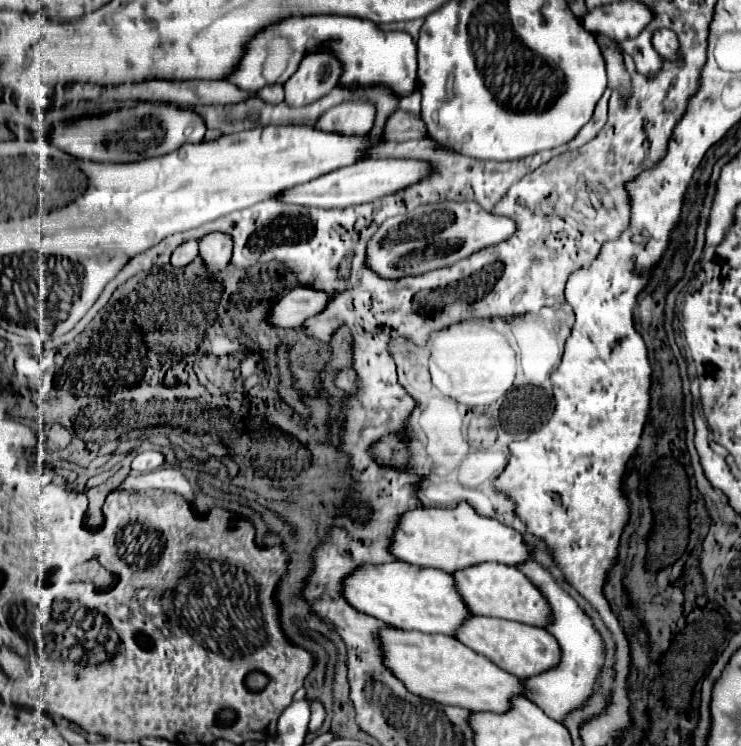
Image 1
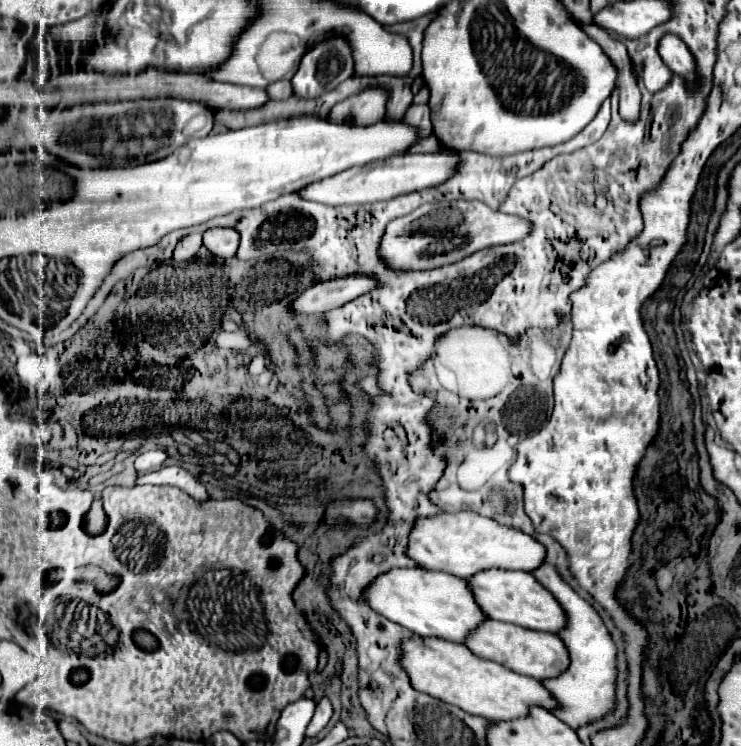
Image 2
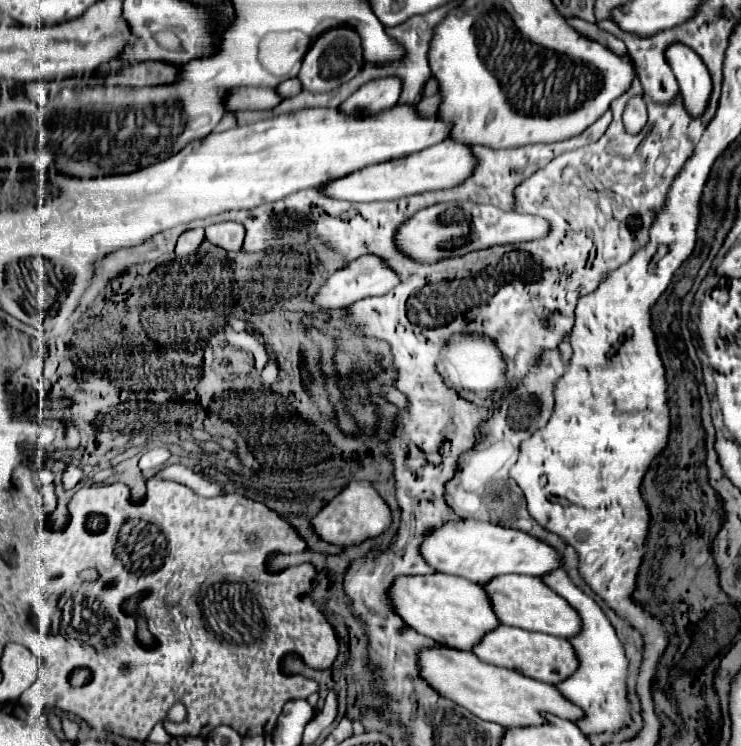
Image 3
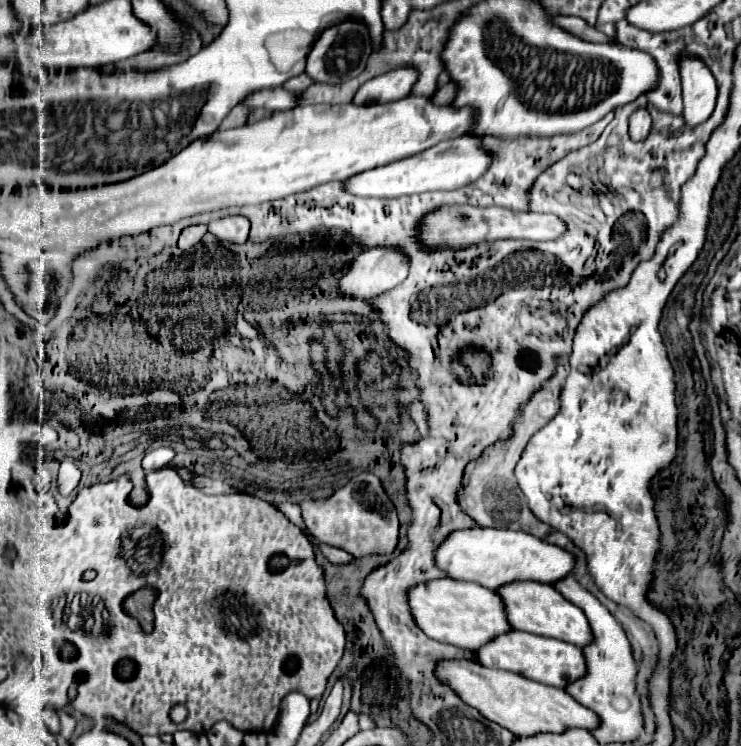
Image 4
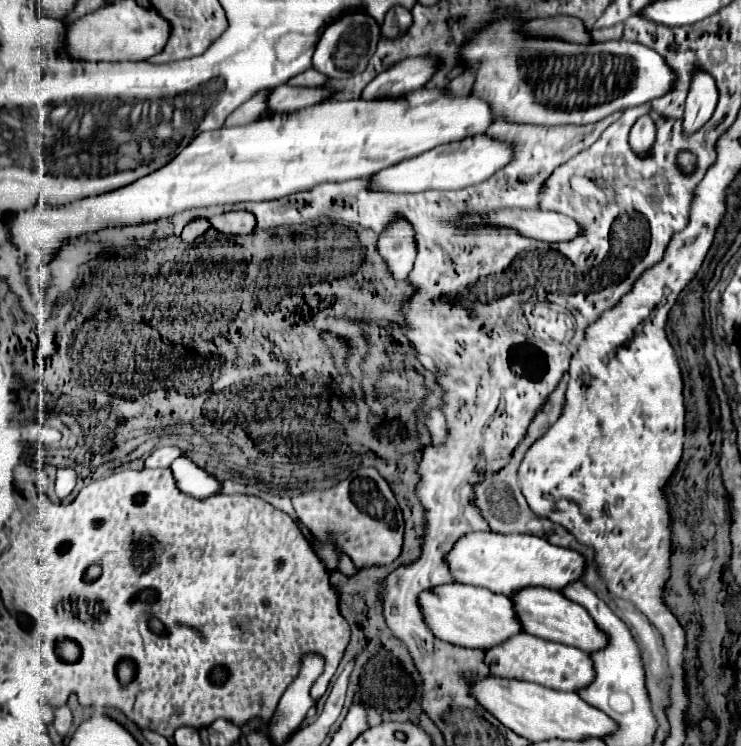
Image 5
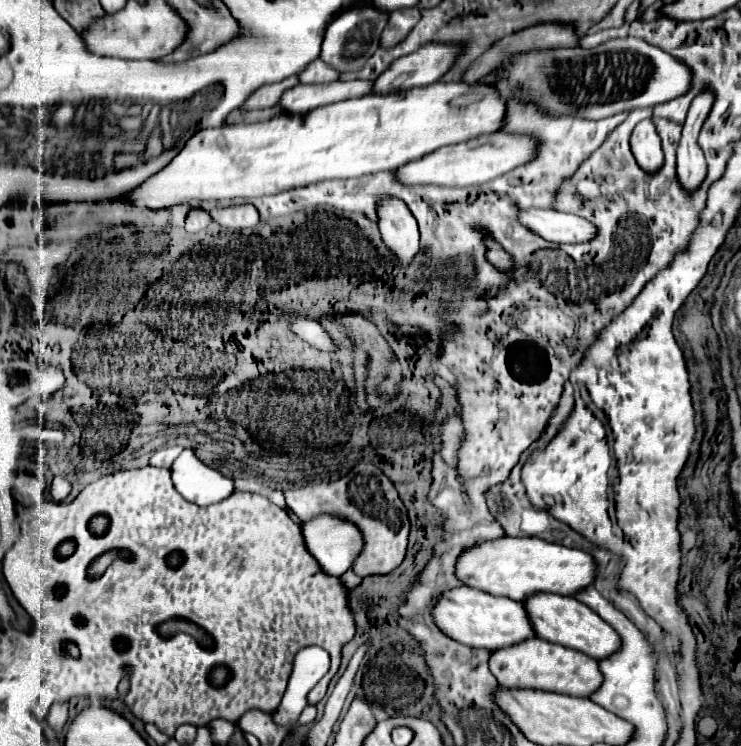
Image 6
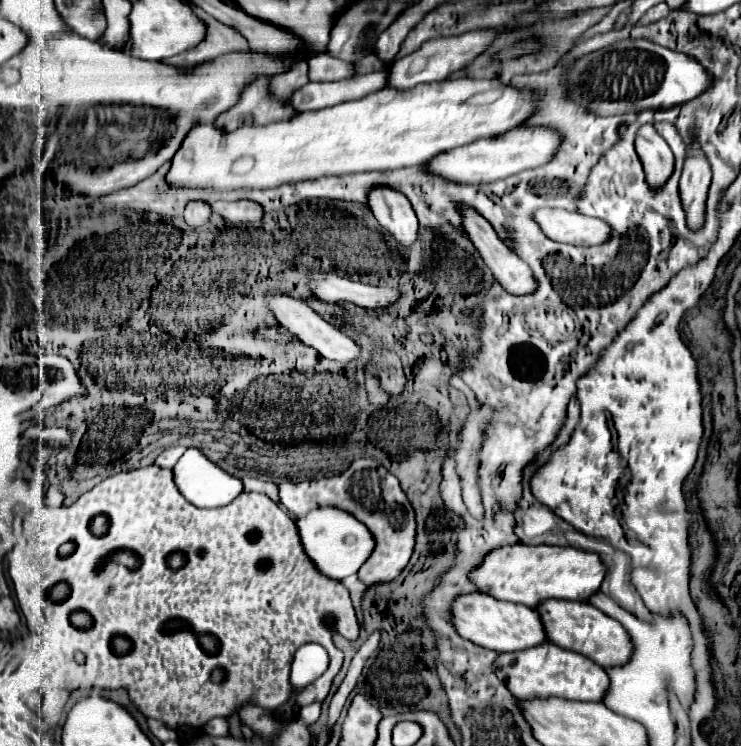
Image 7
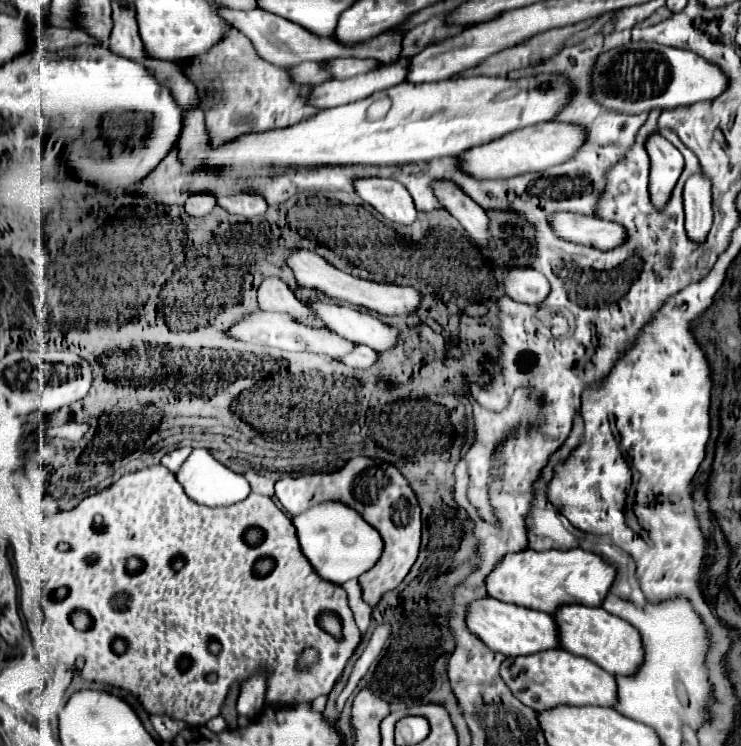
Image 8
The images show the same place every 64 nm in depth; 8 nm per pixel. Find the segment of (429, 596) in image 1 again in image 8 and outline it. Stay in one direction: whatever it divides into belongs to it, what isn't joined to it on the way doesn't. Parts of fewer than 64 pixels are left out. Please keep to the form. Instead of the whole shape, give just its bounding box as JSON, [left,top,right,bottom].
[468,598,560,656]

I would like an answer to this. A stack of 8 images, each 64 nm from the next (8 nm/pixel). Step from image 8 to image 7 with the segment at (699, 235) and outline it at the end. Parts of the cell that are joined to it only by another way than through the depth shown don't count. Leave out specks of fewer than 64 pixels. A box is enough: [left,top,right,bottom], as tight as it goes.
[680,142,712,230]

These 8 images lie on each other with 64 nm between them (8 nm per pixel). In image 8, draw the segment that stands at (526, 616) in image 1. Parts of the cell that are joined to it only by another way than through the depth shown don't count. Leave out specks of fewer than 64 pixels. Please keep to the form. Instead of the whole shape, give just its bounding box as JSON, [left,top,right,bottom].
[554,604,644,676]

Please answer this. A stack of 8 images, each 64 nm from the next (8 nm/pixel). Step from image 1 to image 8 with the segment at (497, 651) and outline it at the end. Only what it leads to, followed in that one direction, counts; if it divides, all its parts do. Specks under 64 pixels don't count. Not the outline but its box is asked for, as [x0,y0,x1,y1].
[500,648,618,712]

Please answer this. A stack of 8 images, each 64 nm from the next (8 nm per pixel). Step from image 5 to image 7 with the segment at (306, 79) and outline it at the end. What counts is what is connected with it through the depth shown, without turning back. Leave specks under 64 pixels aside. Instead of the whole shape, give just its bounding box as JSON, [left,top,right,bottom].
[308,54,356,82]

